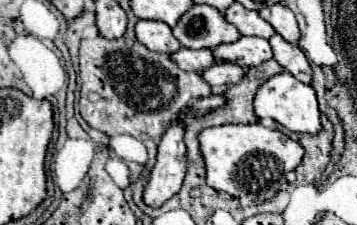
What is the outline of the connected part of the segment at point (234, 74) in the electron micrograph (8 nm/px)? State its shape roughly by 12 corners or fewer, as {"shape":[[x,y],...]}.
{"shape":[[215,63],[201,75],[211,87],[239,83],[245,67]]}

